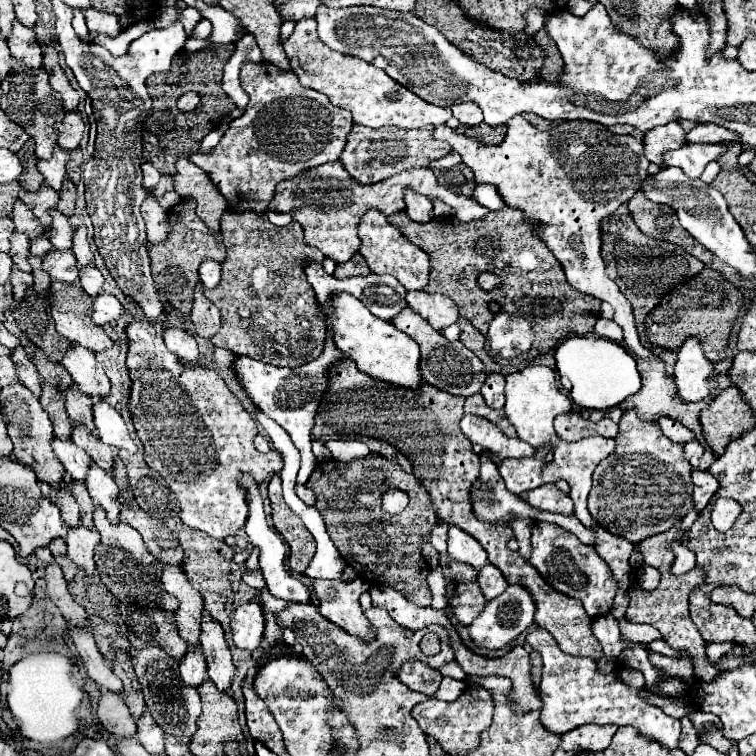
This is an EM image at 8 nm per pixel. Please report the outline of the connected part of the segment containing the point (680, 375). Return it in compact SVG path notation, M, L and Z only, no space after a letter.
M696 337L686 339L680 347L674 367L674 379L678 395L692 403L710 397L710 393L718 385L720 377L714 371L714 363L706 359L702 343Z

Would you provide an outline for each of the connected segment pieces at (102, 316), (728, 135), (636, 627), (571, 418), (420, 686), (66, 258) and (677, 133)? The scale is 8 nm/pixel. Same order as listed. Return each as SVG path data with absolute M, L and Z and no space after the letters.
M100 293L96 299L94 299L94 313L92 313L92 321L96 325L108 325L110 321L118 319L124 315L124 307L122 303L114 297L114 295L108 295L108 293Z
M700 123L690 133L686 133L688 143L728 143L738 141L738 133L716 125L716 123Z
M622 617L618 623L620 623L622 639L626 639L626 641L634 641L634 643L648 645L648 643L660 639L660 631L654 629L648 623L630 623L626 617Z
M572 411L572 413L560 415L556 419L556 431L558 431L558 437L564 441L578 441L582 437L592 437L592 435L616 437L618 425L610 417L602 417L600 421L592 421L592 419L580 417L580 413Z
M408 661L398 671L402 683L406 683L410 689L420 691L424 695L436 695L438 685L442 681L442 673L438 669L432 669L420 661Z
M50 251L46 257L44 257L44 263L42 263L42 269L54 279L54 281L60 281L60 283L78 283L80 277L78 277L78 261L74 257L72 251Z
M672 121L672 123L666 123L666 125L660 125L660 127L654 127L652 131L646 133L644 137L644 155L648 161L660 165L662 163L662 155L670 149L680 149L684 145L684 131L682 127Z

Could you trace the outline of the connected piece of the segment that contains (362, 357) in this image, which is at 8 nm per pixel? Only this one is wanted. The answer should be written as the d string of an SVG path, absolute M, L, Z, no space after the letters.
M336 295L334 297L334 311L322 307L328 317L328 329L332 329L332 337L338 349L356 361L358 369L374 379L384 379L386 383L406 387L412 391L420 391L424 379L420 373L420 347L418 343L408 337L404 331L396 329L394 323L382 321L374 317L356 297L352 295Z

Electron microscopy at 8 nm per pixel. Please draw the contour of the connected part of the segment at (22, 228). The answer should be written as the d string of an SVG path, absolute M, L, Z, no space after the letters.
M22 201L14 203L12 221L16 225L16 231L18 233L26 233L30 239L36 239L36 237L40 237L44 233L44 227L38 223L38 219L34 217L34 213Z

